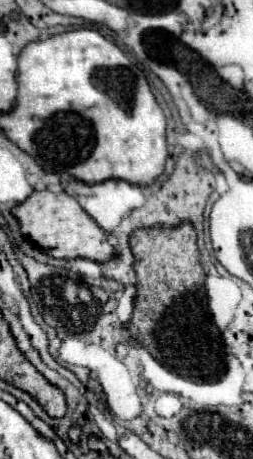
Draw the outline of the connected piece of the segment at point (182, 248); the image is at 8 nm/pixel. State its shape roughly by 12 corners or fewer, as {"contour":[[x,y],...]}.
{"contour":[[191,223],[131,233],[131,337],[189,379],[217,381]]}

